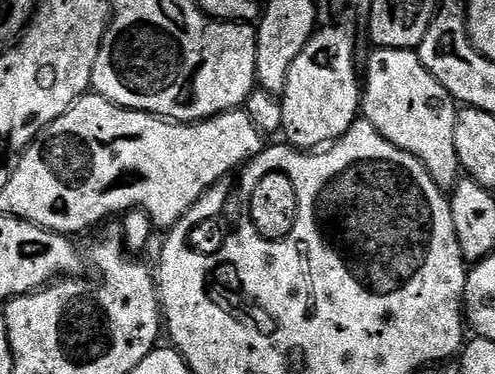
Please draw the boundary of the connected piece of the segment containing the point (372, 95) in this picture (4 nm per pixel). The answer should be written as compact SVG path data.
M380 47L371 50L360 83L360 115L369 121L396 149L412 153L443 189L453 188L460 177L456 157L456 117L460 107L453 97L424 69L417 50L404 47Z

